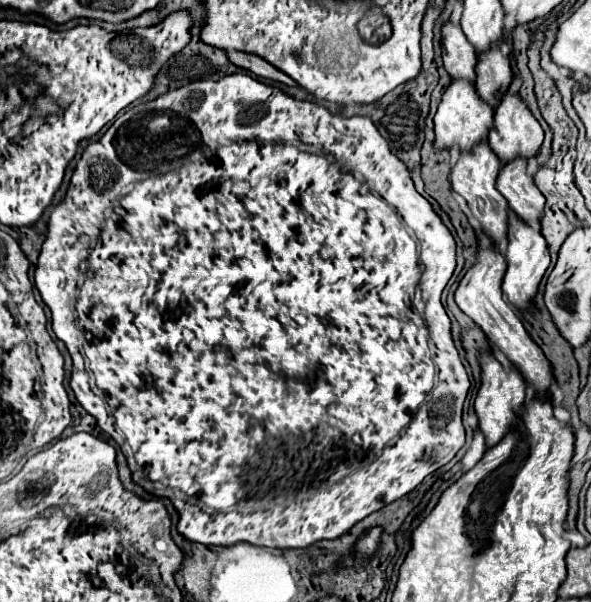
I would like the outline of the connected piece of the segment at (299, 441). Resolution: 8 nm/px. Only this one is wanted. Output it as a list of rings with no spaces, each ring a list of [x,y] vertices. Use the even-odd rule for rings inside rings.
[[[234,73],[234,75],[228,75],[228,77],[218,79],[218,81],[192,81],[192,83],[184,85],[184,87],[178,87],[176,91],[168,91],[168,93],[160,95],[160,97],[154,99],[154,101],[148,101],[148,103],[144,103],[144,105],[130,107],[130,109],[126,109],[124,115],[118,115],[118,117],[116,117],[116,121],[110,125],[110,129],[106,131],[106,135],[104,135],[100,141],[90,143],[90,145],[86,147],[86,151],[84,151],[82,159],[78,161],[76,171],[74,171],[74,175],[72,175],[72,179],[70,179],[70,187],[68,187],[66,197],[62,199],[62,203],[58,203],[58,205],[54,207],[54,211],[52,211],[52,215],[50,215],[50,221],[48,221],[48,233],[46,233],[46,241],[44,241],[42,251],[40,251],[40,257],[38,257],[38,265],[36,265],[34,281],[36,281],[36,289],[40,291],[44,303],[46,303],[46,305],[50,307],[50,311],[52,311],[52,329],[54,329],[54,333],[56,333],[56,337],[58,337],[60,341],[64,341],[64,345],[66,345],[66,349],[68,349],[68,353],[70,353],[70,357],[72,357],[72,361],[74,361],[74,365],[72,365],[72,377],[70,377],[70,387],[74,389],[78,403],[80,403],[80,405],[82,405],[82,407],[84,407],[84,409],[96,419],[98,427],[100,427],[104,433],[108,433],[118,445],[120,445],[120,437],[126,437],[128,443],[122,443],[122,445],[120,445],[122,453],[132,453],[132,451],[134,451],[134,457],[136,457],[138,465],[144,469],[144,473],[146,473],[146,477],[148,477],[150,481],[158,481],[158,483],[162,483],[162,485],[166,485],[166,487],[180,489],[180,491],[184,491],[186,495],[198,499],[195,504],[188,503],[188,501],[184,501],[184,499],[176,499],[176,497],[172,499],[174,507],[176,507],[178,513],[180,513],[178,531],[184,533],[186,539],[190,539],[190,541],[198,541],[198,543],[202,543],[202,545],[234,545],[234,543],[238,543],[238,541],[246,541],[246,543],[252,543],[252,545],[264,545],[264,547],[276,547],[276,549],[296,549],[296,547],[308,547],[308,545],[312,545],[312,543],[316,543],[316,541],[320,541],[320,539],[336,539],[336,537],[340,537],[340,535],[346,533],[356,521],[364,519],[366,515],[378,511],[380,507],[384,507],[384,505],[388,505],[388,503],[392,503],[392,501],[404,497],[406,493],[410,493],[410,491],[412,491],[412,489],[414,489],[424,477],[428,477],[430,473],[434,473],[438,467],[446,465],[446,463],[458,453],[458,449],[464,445],[462,403],[464,403],[464,399],[466,399],[466,395],[468,395],[470,379],[468,379],[466,367],[464,367],[462,361],[460,361],[458,349],[456,349],[456,345],[454,345],[454,339],[452,339],[452,333],[450,333],[450,319],[448,319],[448,315],[446,315],[446,311],[444,311],[444,307],[442,307],[442,303],[440,303],[440,295],[442,295],[442,291],[444,291],[448,279],[452,277],[454,267],[456,267],[456,241],[454,241],[452,233],[450,233],[448,227],[442,223],[442,219],[440,219],[438,213],[432,209],[432,205],[430,205],[430,203],[428,203],[428,201],[426,201],[426,199],[414,189],[414,183],[412,183],[412,179],[410,179],[410,173],[406,171],[406,165],[404,165],[396,155],[390,153],[390,147],[388,147],[386,139],[380,135],[380,131],[374,127],[374,123],[372,123],[368,117],[350,117],[350,119],[346,119],[346,117],[340,117],[340,115],[332,115],[332,113],[330,113],[326,107],[322,107],[322,105],[316,105],[316,103],[310,103],[310,101],[298,101],[298,99],[294,99],[294,97],[282,93],[278,87],[266,85],[266,83],[254,79],[254,77],[246,75],[246,73]],[[86,255],[88,255],[90,265],[88,265],[88,271],[82,275],[82,291],[80,291],[80,297],[78,297],[78,303],[76,303],[76,287],[78,287],[78,277],[80,277],[78,265],[86,259]],[[416,285],[418,285],[418,289],[422,291],[422,297],[424,297],[424,301],[426,301],[428,329],[426,329],[426,325],[424,325],[422,315],[414,313],[412,307],[410,307],[410,299],[412,299],[412,295],[414,295]],[[74,303],[76,303],[76,311],[78,311],[78,325],[80,325],[82,329],[80,329],[80,327],[76,325],[76,321],[74,321]],[[82,331],[86,333],[84,353],[86,353],[86,357],[90,359],[90,369],[92,369],[92,373],[94,373],[94,377],[96,377],[96,385],[106,393],[106,401],[108,401],[108,405],[110,405],[110,409],[112,409],[112,415],[116,417],[116,423],[118,423],[118,427],[120,427],[122,431],[118,431],[118,427],[114,427],[114,417],[112,417],[110,411],[106,409],[106,401],[104,401],[102,397],[94,395],[94,391],[92,391],[90,375],[88,375],[88,371],[86,371],[86,365],[84,365],[84,359],[82,359],[82,353],[80,353],[80,345],[82,345],[82,339],[84,339]],[[428,333],[430,333],[430,337],[432,337],[432,341],[436,343],[436,349],[438,349],[438,351],[436,351],[436,357],[434,357],[434,363],[432,363],[430,349],[428,349]],[[432,387],[434,387],[434,393],[438,393],[438,397],[432,395],[432,399],[428,401],[428,405],[420,407],[422,401],[426,399],[426,395],[432,391]],[[404,427],[406,427],[406,431],[404,431],[404,435],[396,441],[396,445],[386,447],[386,445],[392,441],[392,437],[396,437]]]

